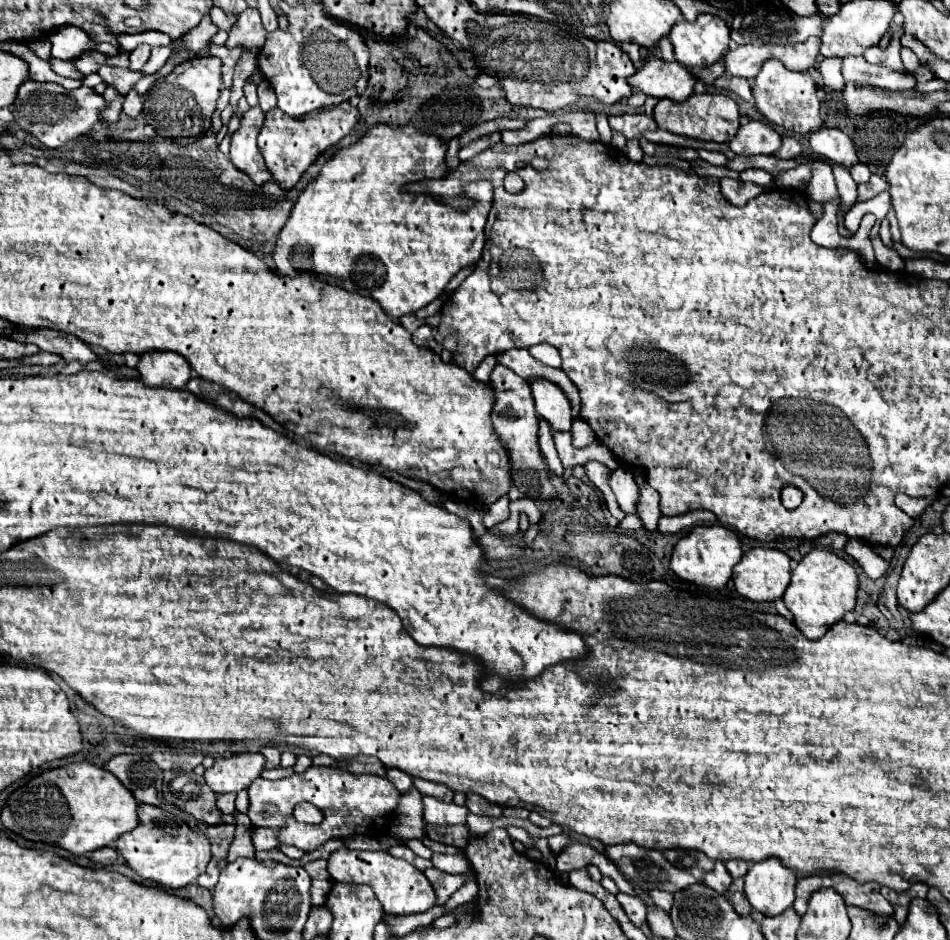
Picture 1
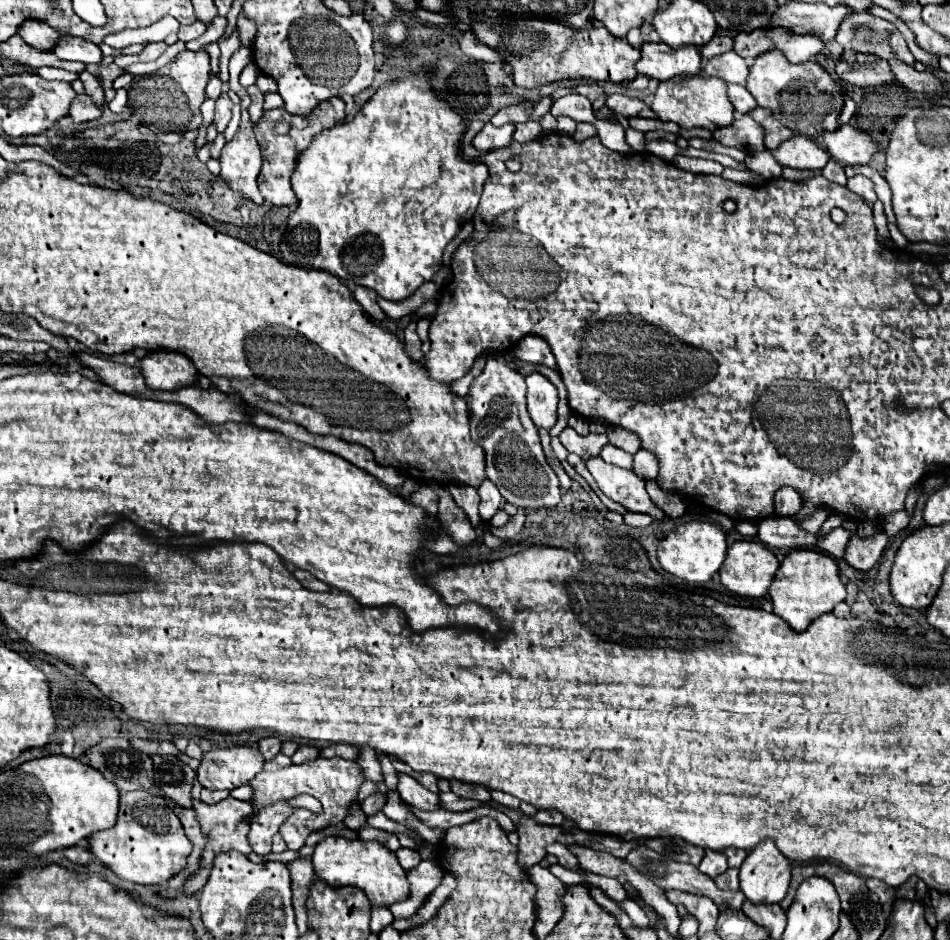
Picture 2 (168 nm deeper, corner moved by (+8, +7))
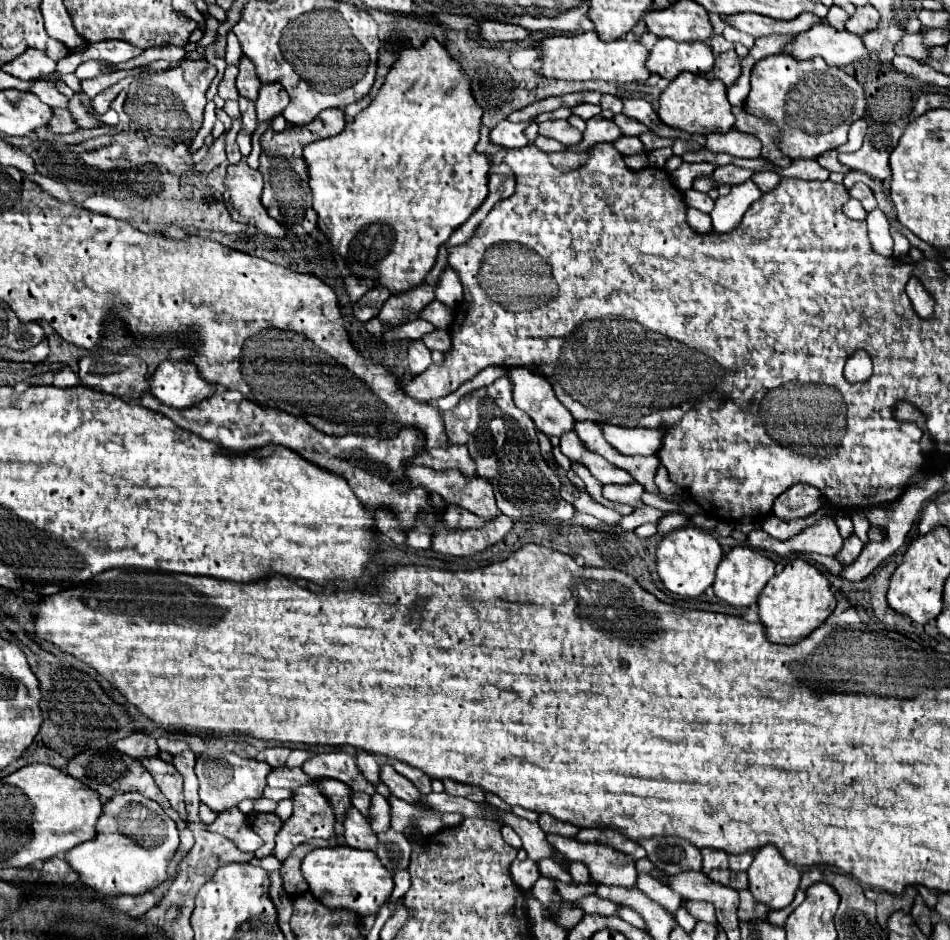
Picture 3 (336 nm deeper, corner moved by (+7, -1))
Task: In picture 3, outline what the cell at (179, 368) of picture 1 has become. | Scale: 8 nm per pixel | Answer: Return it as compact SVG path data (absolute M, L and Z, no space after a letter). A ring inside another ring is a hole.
M165 360L153 374L151 394L165 406L183 410L215 394L215 384L201 378L191 362Z

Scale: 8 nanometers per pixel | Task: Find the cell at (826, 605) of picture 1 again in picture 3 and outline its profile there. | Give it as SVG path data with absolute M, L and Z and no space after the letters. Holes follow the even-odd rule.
M795 558L791 560L783 572L775 574L767 586L761 590L757 600L759 606L759 622L765 626L765 638L773 644L797 644L805 636L809 636L815 628L819 628L827 616L835 610L837 602L829 590L827 578L809 562Z

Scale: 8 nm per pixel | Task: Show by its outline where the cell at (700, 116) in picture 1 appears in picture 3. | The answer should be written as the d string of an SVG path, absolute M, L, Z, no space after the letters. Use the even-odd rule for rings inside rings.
M681 72L671 84L663 90L659 98L659 118L671 126L685 132L711 134L711 132L729 132L735 124L735 116L731 114L731 104L727 100L727 86L721 80L707 80L701 74Z

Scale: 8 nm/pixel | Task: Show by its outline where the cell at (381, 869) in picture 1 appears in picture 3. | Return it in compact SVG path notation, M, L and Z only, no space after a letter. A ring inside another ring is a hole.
M349 846L311 850L301 862L301 872L309 884L309 892L321 904L327 908L345 908L359 916L377 914L393 890L393 874L381 866L375 852Z

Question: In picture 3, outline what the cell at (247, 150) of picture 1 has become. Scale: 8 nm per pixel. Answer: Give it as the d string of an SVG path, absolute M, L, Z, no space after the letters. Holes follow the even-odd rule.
M245 162L227 166L225 176L225 192L223 204L227 206L231 218L235 222L251 224L265 232L269 238L285 238L285 228L269 218L267 210L261 206L261 192L263 192L263 176L259 170L251 170Z

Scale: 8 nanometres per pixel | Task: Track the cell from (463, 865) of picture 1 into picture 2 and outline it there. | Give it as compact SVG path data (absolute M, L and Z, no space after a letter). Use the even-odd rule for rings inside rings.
M400 848L400 850L396 852L396 856L398 856L398 862L400 862L400 866L402 866L404 870L410 870L410 868L414 868L416 864L420 864L420 862L422 862L422 856L420 856L420 852L418 852L418 850Z

